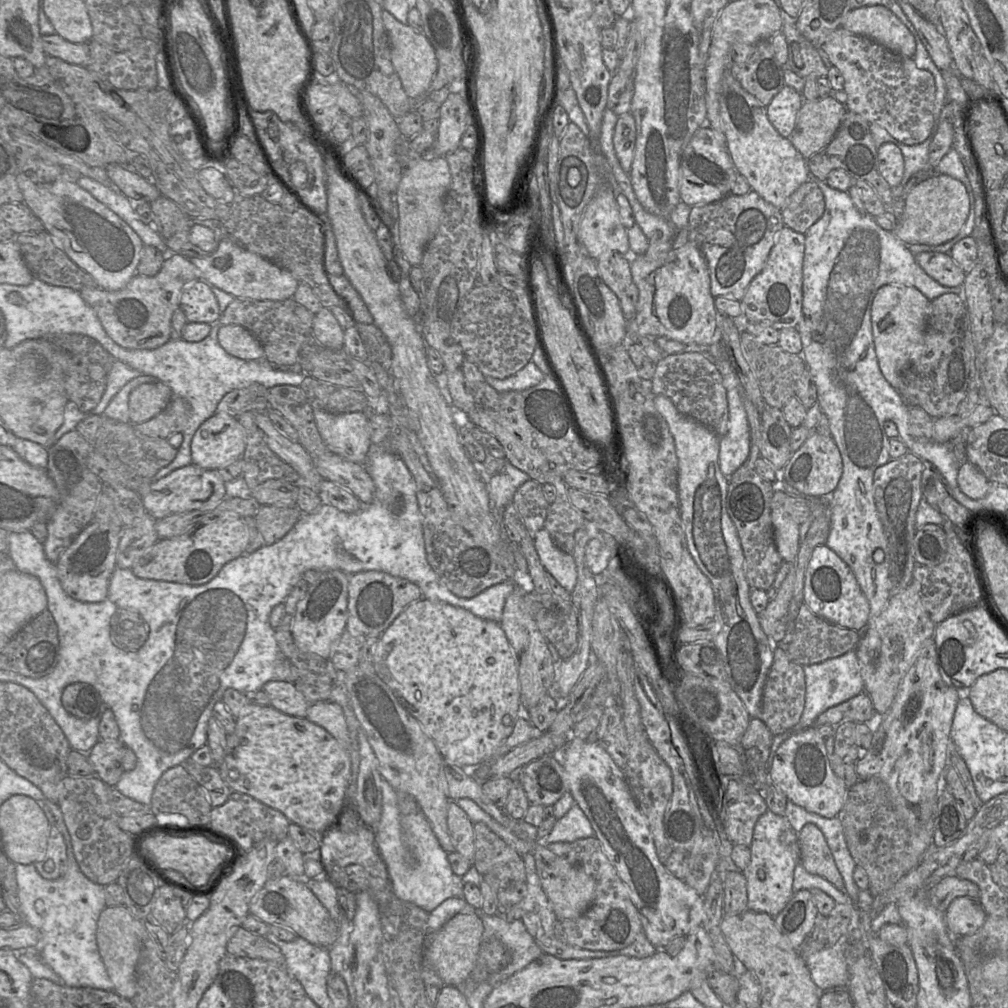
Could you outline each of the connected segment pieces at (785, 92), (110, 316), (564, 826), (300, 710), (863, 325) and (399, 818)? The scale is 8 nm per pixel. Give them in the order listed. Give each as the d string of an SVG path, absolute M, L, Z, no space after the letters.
M785 85L766 107L770 123L782 137L792 135L803 101L799 92Z
M169 253L160 271L152 277L135 274L121 290L108 291L84 288L79 293L95 311L109 337L127 349L156 349L170 341L171 321L180 306L182 291L193 281L200 279L200 271L186 257Z
M575 802L570 810L555 822L551 832L545 839L538 841L544 844L553 842L573 842L581 838L592 836L594 836L593 828L582 809Z
M269 681L262 690L267 694L273 708L287 715L306 718L310 703L293 683Z
M810 176L810 181L814 181L823 193L825 200L825 210L822 217L815 222L804 234L805 235L805 249L804 249L804 259L803 259L803 284L802 284L802 318L796 326L797 331L801 337L802 351L801 356L804 360L806 368L809 370L812 378L814 379L816 389L817 389L817 403L820 406L822 414L826 415L829 421L830 436L834 439L836 445L839 448L843 471L839 483L833 493L829 496L829 512L830 512L830 531L826 541L826 546L831 548L848 566L852 569L858 584L864 595L866 596L870 604L870 619L876 618L885 609L888 601L891 597L890 595L890 580L889 580L889 548L887 538L883 529L883 525L878 516L876 505L874 501L874 490L873 490L873 475L875 470L886 464L891 460L889 456L889 438L886 436L883 425L885 421L893 422L899 432L899 437L908 451L915 454L922 460L927 460L931 462L939 472L944 476L948 482L950 488L952 489L952 497L955 497L954 490L958 486L957 476L959 463L956 461L953 454L953 444L952 443L937 443L933 440L917 440L909 433L909 406L901 397L900 393L895 390L884 378L881 370L879 368L875 346L872 334L872 321L871 321L871 306L873 298L877 290L888 284L893 285L904 285L909 287L915 287L921 293L923 293L929 301L946 293L955 293L963 297L963 291L961 287L946 287L939 284L933 278L931 278L915 261L914 255L909 250L908 246L896 237L894 232L886 231L877 225L874 218L868 214L861 214L854 206L851 198L847 192L839 191L837 189L831 188L825 182L816 180Z
M383 778L380 788L382 814L374 829L375 844L387 867L390 887L397 898L430 913L447 899L463 897L465 883L480 885L482 876L473 865L463 877L454 874L448 853L441 847L429 821L410 795L397 792Z

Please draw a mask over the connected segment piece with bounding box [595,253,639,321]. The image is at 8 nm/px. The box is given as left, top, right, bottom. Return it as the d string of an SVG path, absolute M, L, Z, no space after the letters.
M621 253L602 255L595 260L600 277L618 297L625 320L632 321L639 291L631 276L631 263Z

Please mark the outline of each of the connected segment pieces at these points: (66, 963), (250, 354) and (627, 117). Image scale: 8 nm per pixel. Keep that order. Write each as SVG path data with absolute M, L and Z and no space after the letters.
M69 831L68 836L63 838L67 854L66 872L58 879L44 879L37 872L34 864L15 864L16 896L23 921L38 930L40 934L40 940L36 944L39 948L38 957L62 979L63 984L75 988L89 987L114 991L114 985L108 976L96 942L97 922L102 910L107 907L105 886L92 882L80 870L73 852Z
M224 325L218 330L218 342L230 355L243 360L263 360L265 351L257 337L239 325Z
M628 112L618 116L613 134L613 146L618 161L624 171L631 170L636 141L636 123Z

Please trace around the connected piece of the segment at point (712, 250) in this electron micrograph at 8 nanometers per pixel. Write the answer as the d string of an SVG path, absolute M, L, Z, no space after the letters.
M753 190L745 195L729 193L716 202L692 206L688 219L688 239L706 260L712 296L741 301L753 278L763 269L783 227L780 208Z

